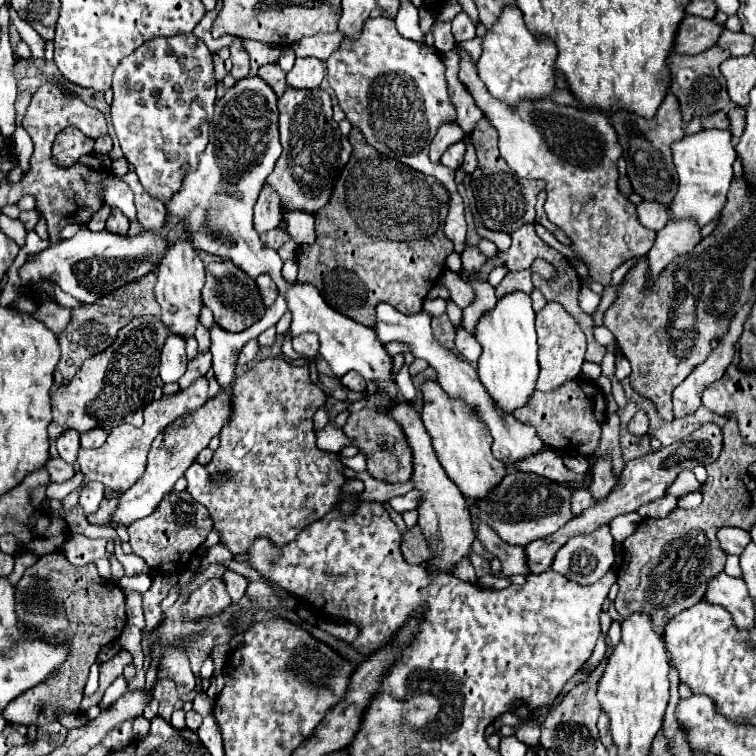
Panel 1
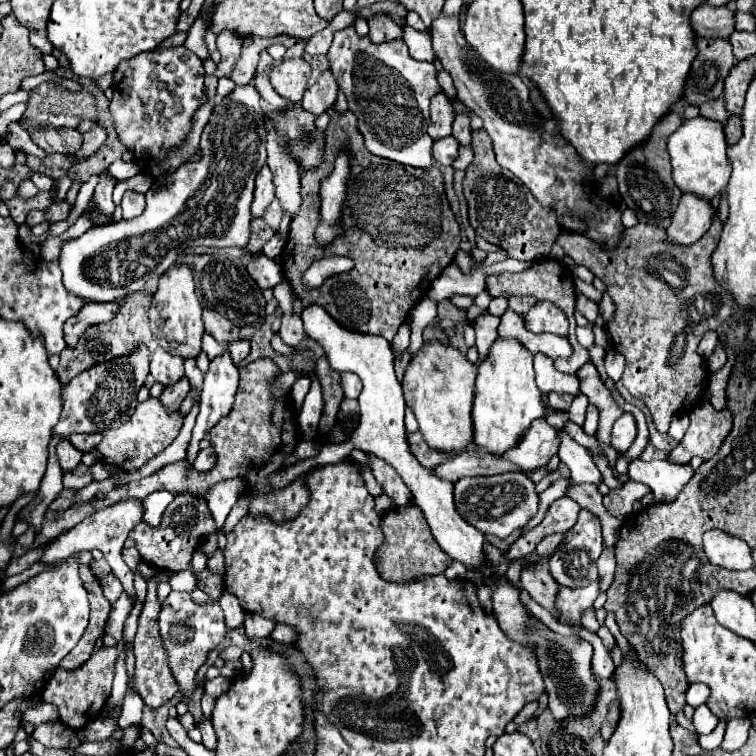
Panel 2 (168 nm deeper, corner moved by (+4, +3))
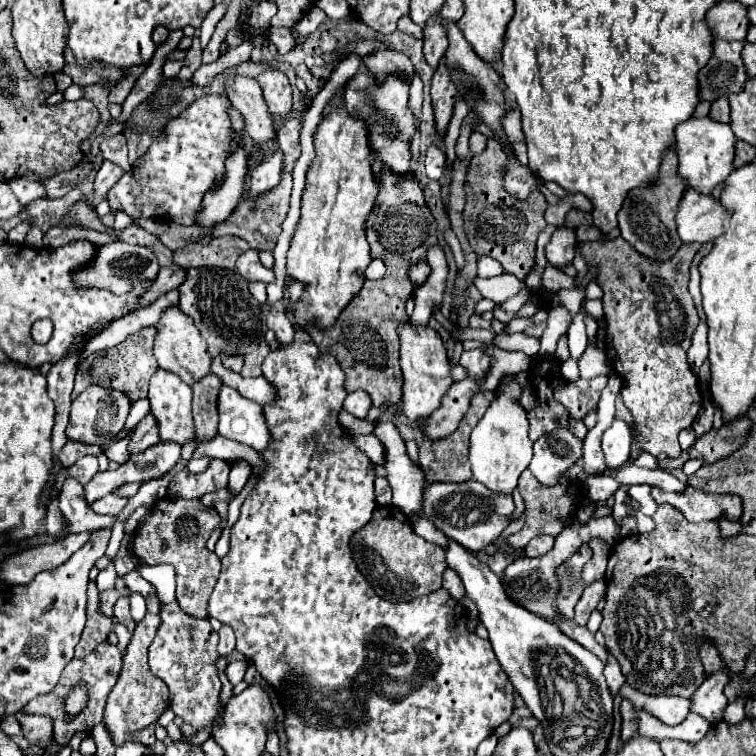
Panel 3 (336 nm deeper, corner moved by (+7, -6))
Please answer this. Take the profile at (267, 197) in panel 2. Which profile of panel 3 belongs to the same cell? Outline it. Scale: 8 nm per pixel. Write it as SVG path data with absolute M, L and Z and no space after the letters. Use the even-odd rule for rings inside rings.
M278 150L266 162L262 162L260 166L256 166L256 170L252 170L250 192L248 194L256 196L256 194L262 194L264 190L272 190L272 186L276 186L276 182L280 182L282 162L284 162L284 154Z

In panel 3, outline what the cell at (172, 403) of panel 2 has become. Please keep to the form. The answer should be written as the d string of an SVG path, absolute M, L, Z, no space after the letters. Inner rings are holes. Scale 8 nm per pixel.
M148 414L138 426L136 430L132 432L130 436L130 444L128 444L128 452L130 454L140 454L144 452L146 448L158 444L160 438L158 438L158 430L156 430L156 420L152 418L152 414Z

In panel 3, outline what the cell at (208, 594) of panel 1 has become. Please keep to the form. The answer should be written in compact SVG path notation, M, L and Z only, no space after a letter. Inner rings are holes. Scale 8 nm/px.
M172 602L172 604L166 604L162 606L162 612L160 612L160 618L162 618L162 624L160 624L160 630L154 638L154 642L150 644L150 670L152 674L156 674L158 678L162 678L168 688L170 688L170 708L174 710L176 716L180 716L186 724L190 724L194 730L204 730L208 728L210 730L210 736L212 736L212 728L214 724L218 724L222 720L222 714L224 714L224 706L220 704L220 690L222 690L222 682L218 680L218 670L214 666L214 660L218 658L216 654L216 642L218 642L218 634L212 630L208 618L200 620L200 618L194 618L194 616L188 616L180 606L178 602Z

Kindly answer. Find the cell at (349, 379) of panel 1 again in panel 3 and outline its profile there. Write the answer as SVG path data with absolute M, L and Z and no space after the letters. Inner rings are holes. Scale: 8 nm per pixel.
M356 390L356 392L350 392L344 400L344 410L350 412L352 416L360 418L360 420L366 420L368 416L368 410L372 408L372 398L366 390Z

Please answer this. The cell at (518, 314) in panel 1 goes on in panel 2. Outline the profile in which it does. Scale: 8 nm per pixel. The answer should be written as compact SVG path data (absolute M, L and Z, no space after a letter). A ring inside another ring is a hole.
M499 337L493 341L489 353L483 361L477 363L475 379L475 403L473 403L473 421L475 421L475 443L485 447L489 453L501 455L519 437L527 431L533 419L544 418L557 429L564 429L569 420L565 411L550 411L543 403L543 393L535 385L533 373L533 355L531 351L513 337Z

